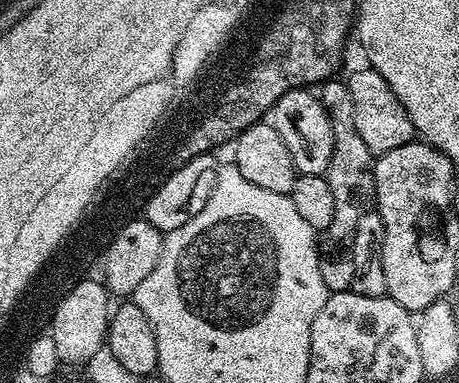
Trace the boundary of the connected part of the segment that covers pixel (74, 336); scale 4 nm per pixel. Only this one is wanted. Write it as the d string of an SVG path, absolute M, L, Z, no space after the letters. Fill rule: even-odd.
M90 276L84 277L53 308L49 333L57 344L60 363L87 362L104 349L107 341L107 324L113 313L113 302L102 281L94 282ZM108 298L108 299L107 299Z

